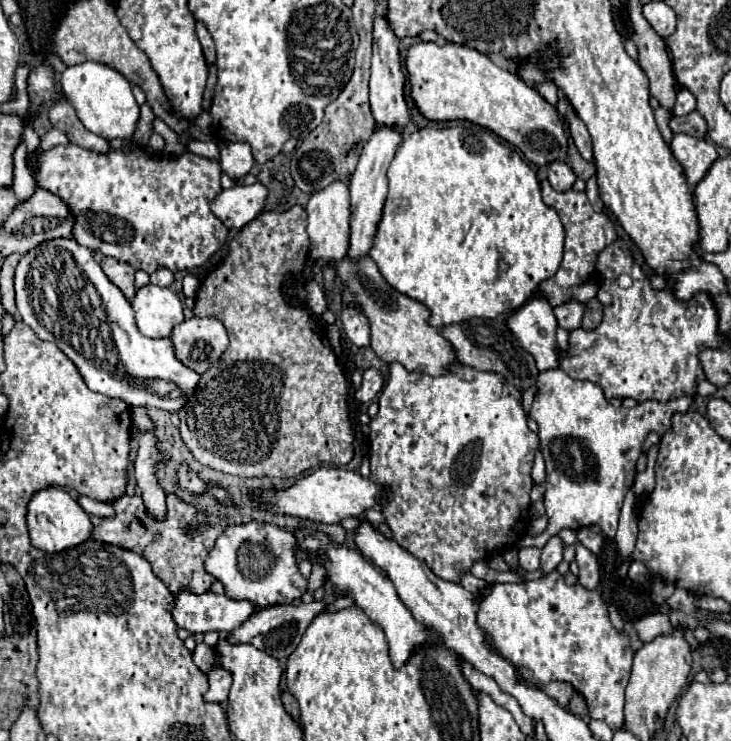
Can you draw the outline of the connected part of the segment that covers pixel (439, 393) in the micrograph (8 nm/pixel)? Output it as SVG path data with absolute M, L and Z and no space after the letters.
M389 363L389 375L383 385L383 391L379 393L379 413L371 419L371 453L369 453L369 463L371 463L371 479L383 487L389 487L389 503L385 505L385 519L389 529L393 531L395 541L409 551L413 557L421 559L427 563L427 567L441 579L445 581L457 581L461 573L467 573L473 561L491 557L497 549L509 549L517 541L521 541L529 533L529 511L527 507L531 505L529 501L529 491L533 489L533 479L531 479L531 467L533 467L533 455L539 445L539 437L529 431L527 427L527 417L521 405L521 393L509 385L503 375L493 373L493 371L477 371L473 367L463 367L461 363L451 363L447 367L447 373L431 377L421 371L407 371L399 363Z

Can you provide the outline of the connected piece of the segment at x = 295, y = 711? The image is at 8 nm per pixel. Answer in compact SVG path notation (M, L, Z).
M285 691L283 695L281 695L281 699L283 699L283 705L285 705L285 709L287 709L287 713L291 715L291 717L295 717L295 719L299 719L299 705L297 705L297 701L295 701L295 697L289 693L289 691Z

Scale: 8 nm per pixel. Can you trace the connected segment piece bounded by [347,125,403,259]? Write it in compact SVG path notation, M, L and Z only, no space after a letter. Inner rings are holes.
M379 125L371 135L371 139L367 141L367 145L363 147L359 163L351 175L351 247L347 253L351 259L359 259L361 255L367 255L371 247L371 237L381 219L381 209L387 195L385 171L389 169L401 141L403 135L393 125Z

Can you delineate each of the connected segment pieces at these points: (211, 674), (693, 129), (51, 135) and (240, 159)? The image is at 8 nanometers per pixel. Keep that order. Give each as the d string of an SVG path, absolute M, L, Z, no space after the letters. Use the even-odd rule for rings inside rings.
M215 665L211 671L205 673L207 681L209 681L209 691L205 693L205 701L211 703L223 703L227 699L229 687L231 687L231 673L227 669L223 669L221 665Z
M693 111L691 115L685 115L685 117L671 117L671 131L689 133L693 137L703 137L707 127L705 127L705 119L697 111Z
M51 129L51 131L47 131L45 133L45 137L41 139L41 149L45 151L45 149L49 149L49 147L55 147L55 145L67 145L69 143L69 139L67 139L67 135L63 133L63 131L59 131L59 129Z
M215 139L215 143L219 147L221 169L231 179L239 179L239 177L247 175L251 171L251 167L255 165L249 143L231 143L231 141L219 141L219 139Z

